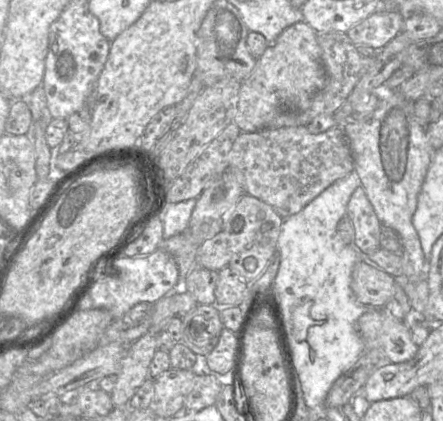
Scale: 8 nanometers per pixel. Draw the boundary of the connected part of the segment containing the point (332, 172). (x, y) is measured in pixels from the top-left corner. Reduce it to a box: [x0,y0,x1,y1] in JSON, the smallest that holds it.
[229,126,354,218]

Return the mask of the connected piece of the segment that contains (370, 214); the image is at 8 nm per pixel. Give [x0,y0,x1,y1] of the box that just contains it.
[347,185,382,256]

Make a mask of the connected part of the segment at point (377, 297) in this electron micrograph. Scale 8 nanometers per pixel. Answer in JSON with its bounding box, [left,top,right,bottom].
[351,261,397,308]

